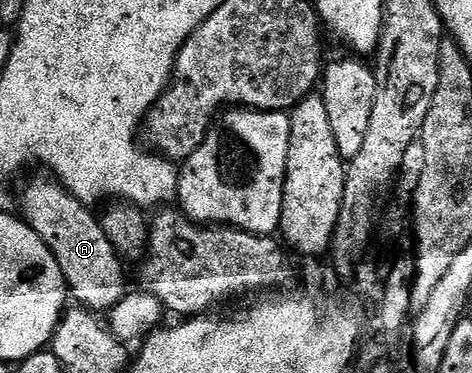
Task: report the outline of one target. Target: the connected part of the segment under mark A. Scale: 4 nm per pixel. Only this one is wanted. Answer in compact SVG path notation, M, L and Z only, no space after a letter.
M52 177L47 178L30 180L25 185L24 192L18 195L18 207L20 203L21 209L24 210L22 218L25 223L31 225L34 233L38 233L38 237L42 237L42 241L50 249L50 253L54 253L64 274L64 280L68 283L71 298L79 306L88 308L89 311L108 313L125 297L125 264L122 262L120 254L114 249L114 245L110 245L109 239L106 238L99 218L95 214L92 216L93 208L79 203L71 193L65 191L63 183Z

